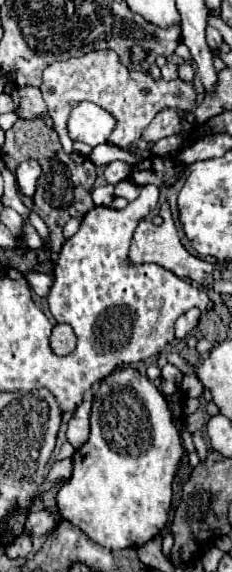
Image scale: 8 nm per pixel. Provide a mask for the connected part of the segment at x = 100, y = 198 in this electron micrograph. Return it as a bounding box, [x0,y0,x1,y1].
[91,185,115,207]

